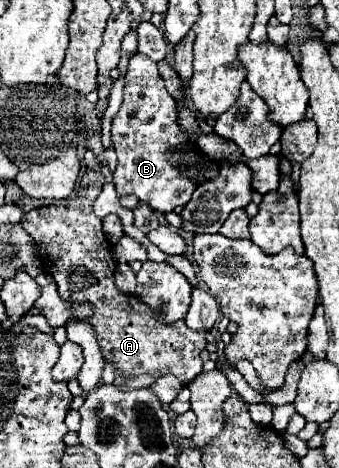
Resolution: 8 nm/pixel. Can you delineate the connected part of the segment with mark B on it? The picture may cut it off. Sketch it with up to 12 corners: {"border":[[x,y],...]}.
{"border":[[129,59],[111,139],[117,195],[169,213],[195,191],[169,147],[241,153],[181,131],[155,61]]}

